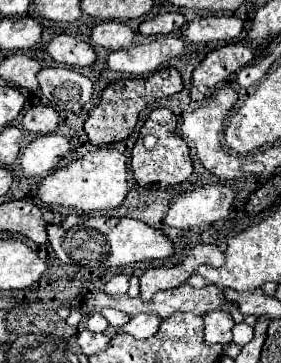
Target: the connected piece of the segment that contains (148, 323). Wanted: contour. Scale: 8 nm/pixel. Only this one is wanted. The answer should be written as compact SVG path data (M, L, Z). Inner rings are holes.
M135 315L127 321L127 325L121 325L121 327L115 327L115 331L111 333L111 337L119 335L119 333L127 333L135 339L147 339L151 335L157 333L159 329L159 323L161 323L161 317L157 315Z

